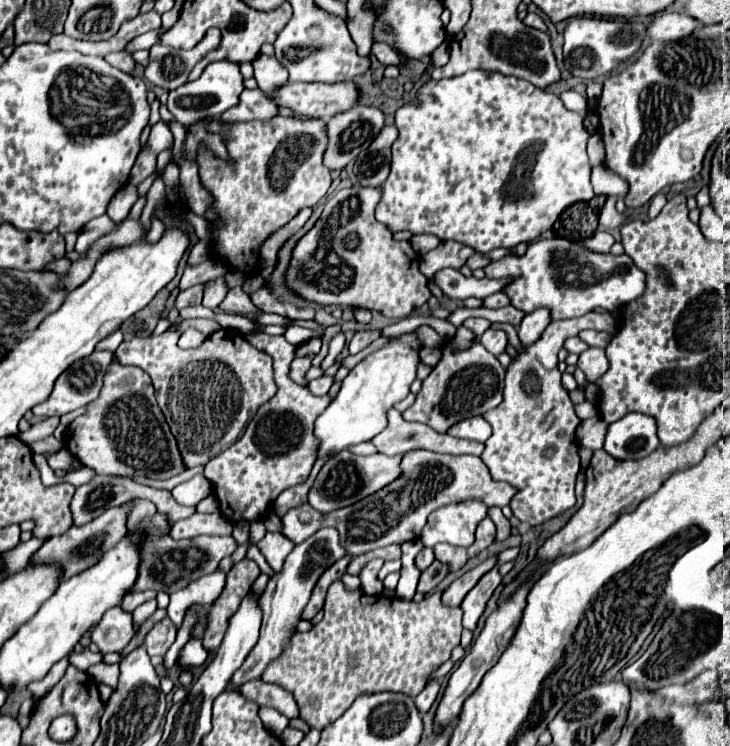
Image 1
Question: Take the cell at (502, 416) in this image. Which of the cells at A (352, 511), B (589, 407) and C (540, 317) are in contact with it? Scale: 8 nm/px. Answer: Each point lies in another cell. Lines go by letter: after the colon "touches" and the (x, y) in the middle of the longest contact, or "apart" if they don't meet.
A: touches (499, 480)
B: touches (575, 412)
C: touches (540, 335)

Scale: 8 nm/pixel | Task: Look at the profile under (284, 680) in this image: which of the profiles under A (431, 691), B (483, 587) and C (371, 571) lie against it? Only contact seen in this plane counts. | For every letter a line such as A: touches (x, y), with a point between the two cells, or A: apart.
A: touches (421, 690)
B: touches (461, 616)
C: touches (369, 594)

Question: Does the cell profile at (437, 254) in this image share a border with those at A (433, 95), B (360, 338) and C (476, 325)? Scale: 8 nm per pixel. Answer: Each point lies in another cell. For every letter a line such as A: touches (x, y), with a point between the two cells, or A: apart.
A: touches (459, 242)
B: apart
C: apart

